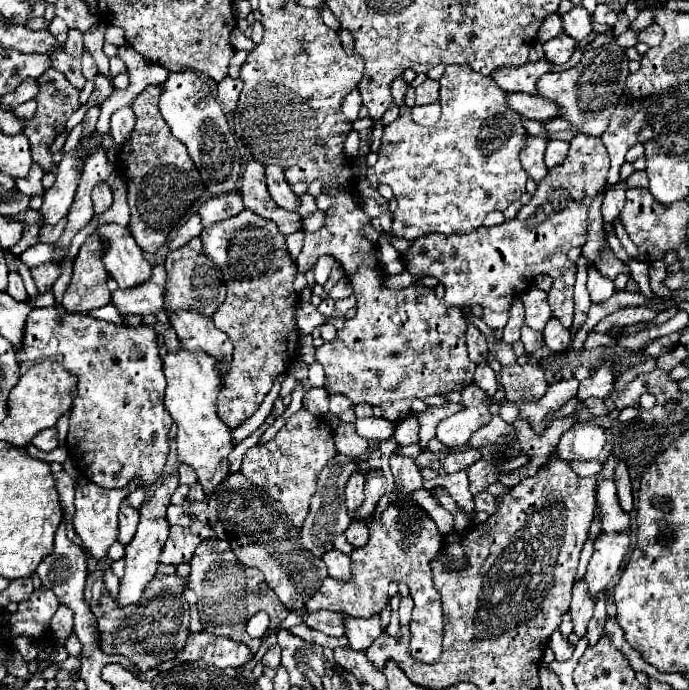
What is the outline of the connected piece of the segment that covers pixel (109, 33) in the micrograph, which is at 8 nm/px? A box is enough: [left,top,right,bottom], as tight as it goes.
[106,25,124,47]

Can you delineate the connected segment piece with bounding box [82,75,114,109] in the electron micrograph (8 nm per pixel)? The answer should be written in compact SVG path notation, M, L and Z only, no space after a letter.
M96 75L96 79L94 79L94 85L96 85L96 89L94 89L94 93L92 93L92 97L90 97L90 101L86 103L86 105L82 105L82 107L92 107L92 105L96 105L96 103L102 103L112 91L114 91L114 87L110 85L110 81L108 81L108 77L104 77L104 75Z

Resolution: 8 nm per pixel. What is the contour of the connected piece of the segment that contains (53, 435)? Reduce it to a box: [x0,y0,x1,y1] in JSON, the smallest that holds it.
[32,427,58,451]

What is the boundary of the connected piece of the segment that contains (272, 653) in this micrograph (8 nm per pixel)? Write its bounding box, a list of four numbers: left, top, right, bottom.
[262,645,280,669]

